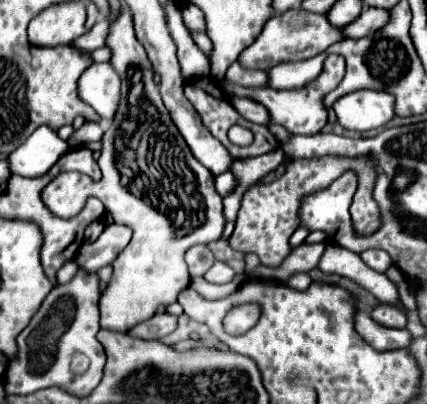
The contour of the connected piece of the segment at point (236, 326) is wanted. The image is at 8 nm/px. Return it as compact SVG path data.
M238 304L223 320L224 329L231 335L240 335L253 327L262 312L260 304Z

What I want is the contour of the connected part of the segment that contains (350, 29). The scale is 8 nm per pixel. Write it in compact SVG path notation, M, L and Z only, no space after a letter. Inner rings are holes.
M364 8L356 22L340 28L344 30L344 38L364 38L366 34L374 34L388 22L388 10L382 8Z

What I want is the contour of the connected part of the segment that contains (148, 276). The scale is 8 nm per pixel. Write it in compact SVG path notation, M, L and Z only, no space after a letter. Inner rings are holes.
M126 6L120 8L118 16L110 22L110 30L106 36L106 48L110 48L112 58L110 64L118 72L122 80L122 100L114 120L108 124L102 138L102 154L100 154L100 170L102 180L96 182L92 190L98 196L110 216L114 220L122 220L126 226L134 230L130 244L122 254L114 260L114 274L108 286L100 294L100 326L112 332L128 332L132 326L152 318L162 304L176 302L178 294L190 284L190 274L184 262L184 254L188 248L196 244L210 244L218 240L224 230L224 214L222 214L222 198L214 190L214 178L210 170L206 170L192 156L188 144L176 130L168 110L162 104L158 88L154 84L152 64L146 56L144 46L134 36L132 14Z

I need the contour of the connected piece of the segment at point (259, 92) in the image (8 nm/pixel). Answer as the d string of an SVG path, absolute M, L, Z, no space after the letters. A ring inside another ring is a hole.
M330 54L326 58L326 64L324 64L324 72L318 76L316 82L312 82L310 86L302 88L302 90L270 90L270 88L242 88L242 86L236 86L232 82L224 82L224 90L232 92L234 96L246 96L246 98L252 98L256 102L262 102L270 116L272 116L272 122L288 128L292 134L302 134L302 136L310 136L310 134L318 134L324 124L326 124L326 108L322 104L322 96L330 90L334 90L338 86L338 82L342 80L344 76L344 70L346 70L346 62L342 56L338 54Z

